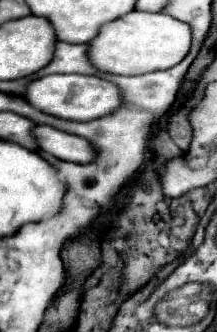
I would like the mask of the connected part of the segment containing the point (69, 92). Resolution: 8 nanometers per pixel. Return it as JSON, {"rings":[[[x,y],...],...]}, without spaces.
{"rings":[[[47,75],[41,79],[35,79],[27,85],[25,99],[41,109],[43,113],[71,119],[71,121],[91,121],[91,119],[101,119],[115,109],[119,109],[121,101],[121,91],[115,83],[95,77],[95,75]]]}

